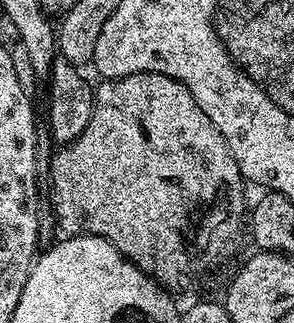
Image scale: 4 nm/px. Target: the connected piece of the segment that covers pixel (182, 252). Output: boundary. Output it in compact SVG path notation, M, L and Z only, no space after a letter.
M137 71L128 77L108 79L99 82L99 87L94 91L94 108L88 125L84 125L84 133L76 137L72 143L57 148L54 160L50 163L50 191L54 194L54 215L63 227L67 236L71 235L99 235L104 237L128 261L136 264L145 275L153 277L167 289L174 287L190 287L205 271L210 271L221 259L226 259L234 251L234 242L238 234L243 234L244 224L248 219L248 203L246 207L246 187L244 171L230 144L208 121L208 113L196 105L196 97L188 93L188 89L180 81L155 71Z

